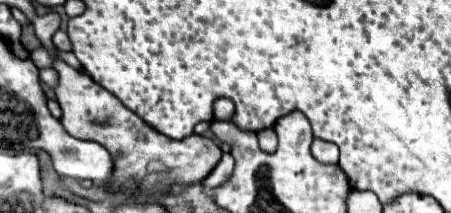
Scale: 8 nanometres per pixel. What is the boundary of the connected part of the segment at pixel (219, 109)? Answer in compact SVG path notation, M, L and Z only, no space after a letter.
M223 97L223 99L215 99L215 103L213 103L213 111L215 111L215 119L225 121L225 119L233 117L233 113L235 113L235 105L233 105L233 101L227 99L227 97Z

